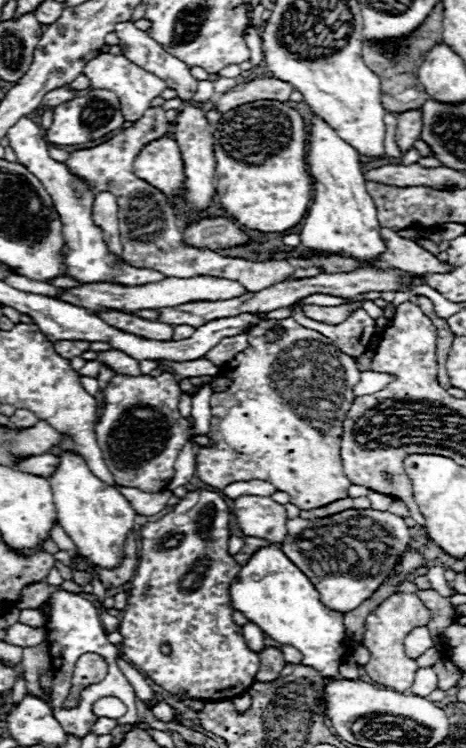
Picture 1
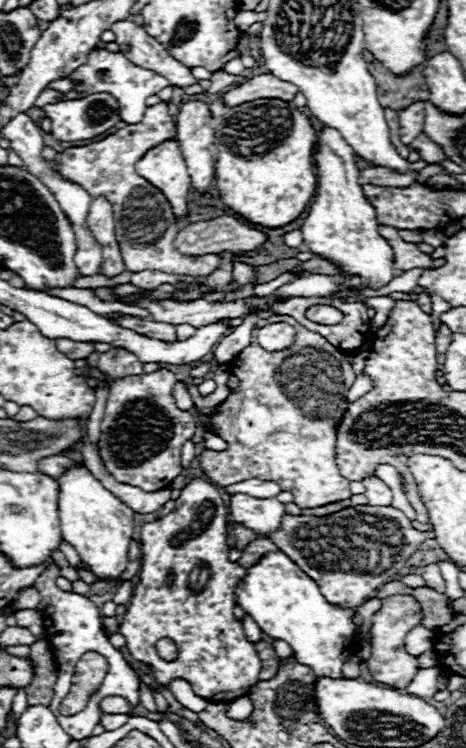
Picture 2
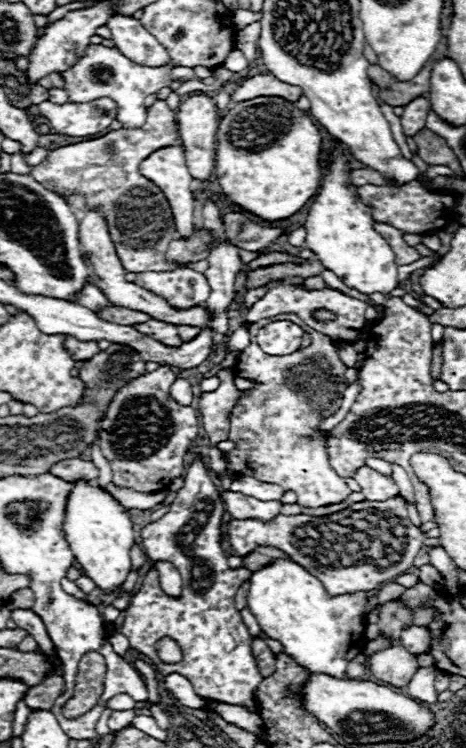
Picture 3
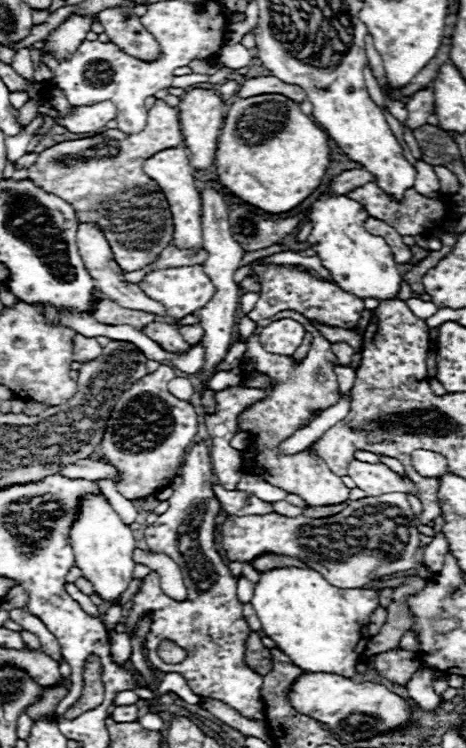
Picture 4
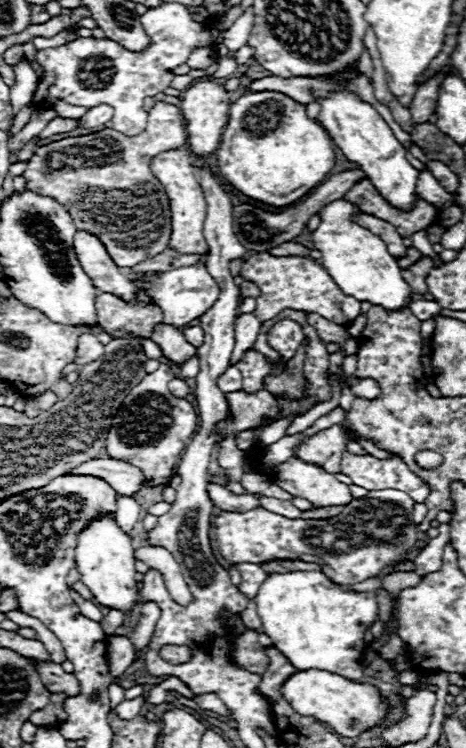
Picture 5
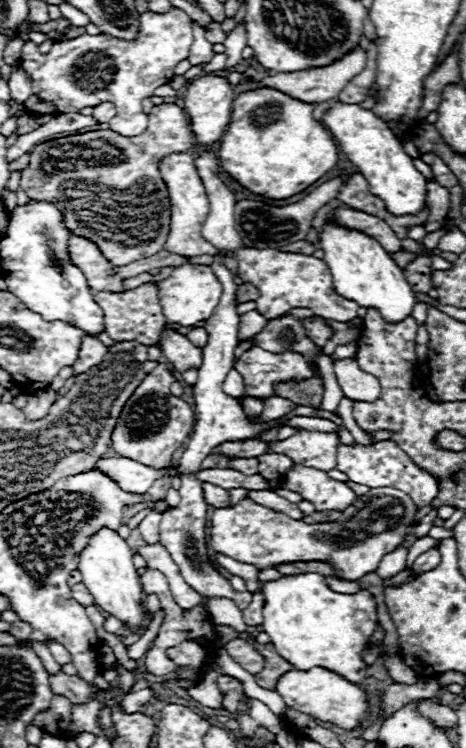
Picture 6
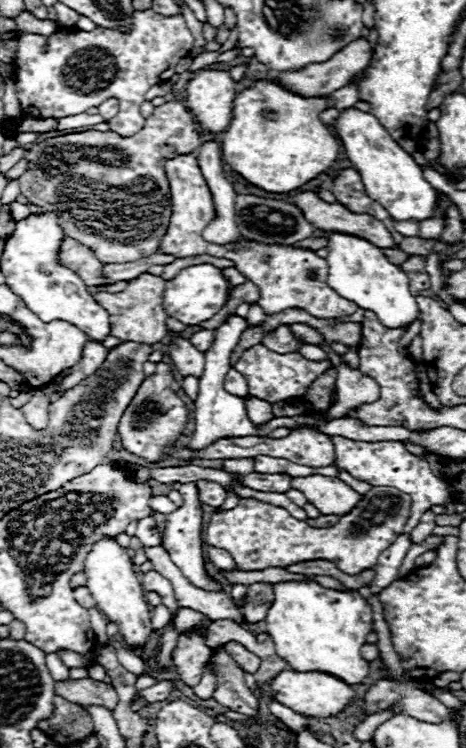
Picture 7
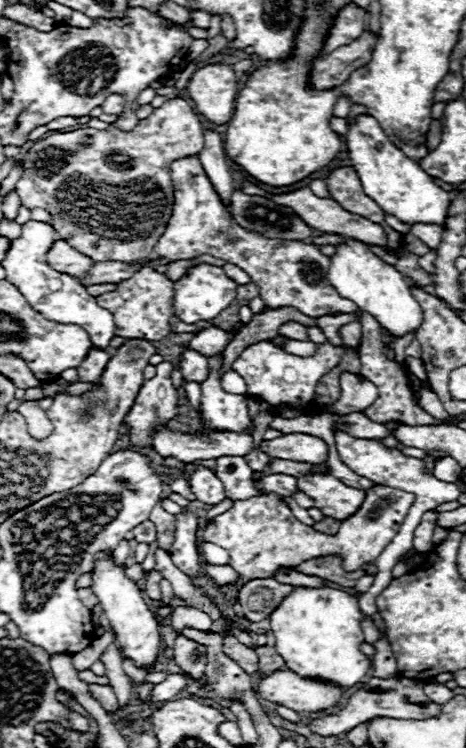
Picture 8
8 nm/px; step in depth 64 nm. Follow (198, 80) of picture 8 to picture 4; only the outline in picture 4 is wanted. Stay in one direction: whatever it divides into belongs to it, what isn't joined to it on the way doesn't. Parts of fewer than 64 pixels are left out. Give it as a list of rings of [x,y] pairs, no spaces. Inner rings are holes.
[[[190,88],[178,104],[180,110],[180,126],[182,126],[182,134],[184,134],[184,144],[190,150],[190,164],[196,170],[206,170],[212,160],[214,160],[214,152],[218,146],[218,136],[220,130],[224,126],[224,100],[220,98],[216,88]]]

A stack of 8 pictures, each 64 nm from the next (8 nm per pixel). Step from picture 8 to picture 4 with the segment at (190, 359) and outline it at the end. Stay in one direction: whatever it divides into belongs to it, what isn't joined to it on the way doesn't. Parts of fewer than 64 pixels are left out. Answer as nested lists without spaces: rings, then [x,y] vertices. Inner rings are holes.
[[[162,320],[152,322],[144,328],[144,334],[148,334],[152,340],[156,340],[162,348],[168,348],[168,352],[188,352],[190,344],[184,342],[180,330],[176,324],[166,324]]]

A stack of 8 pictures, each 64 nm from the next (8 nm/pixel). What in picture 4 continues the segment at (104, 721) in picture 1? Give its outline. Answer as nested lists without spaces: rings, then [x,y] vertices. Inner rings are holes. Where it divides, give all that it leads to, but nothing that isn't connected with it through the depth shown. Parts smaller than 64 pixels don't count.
[[[130,704],[130,706],[116,706],[116,710],[112,712],[116,722],[134,722],[138,716],[138,704]]]

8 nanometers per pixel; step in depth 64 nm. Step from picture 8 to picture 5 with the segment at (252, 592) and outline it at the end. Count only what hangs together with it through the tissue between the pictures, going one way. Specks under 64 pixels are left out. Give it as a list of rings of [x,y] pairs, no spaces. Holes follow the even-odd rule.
[[[254,598],[250,600],[248,608],[246,608],[240,616],[242,616],[242,622],[246,624],[246,628],[250,628],[250,630],[258,630],[258,628],[262,626],[260,616],[258,616],[258,612],[256,612],[256,602],[254,602]]]

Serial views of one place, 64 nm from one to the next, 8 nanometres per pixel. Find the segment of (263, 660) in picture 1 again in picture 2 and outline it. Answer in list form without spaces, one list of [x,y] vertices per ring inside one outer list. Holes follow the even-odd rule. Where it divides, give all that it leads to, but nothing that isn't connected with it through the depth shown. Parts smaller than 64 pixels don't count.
[[[256,642],[256,652],[260,652],[260,660],[262,660],[262,670],[260,670],[260,680],[270,680],[272,676],[276,676],[278,672],[278,662],[280,658],[276,656],[272,644],[268,642]]]

